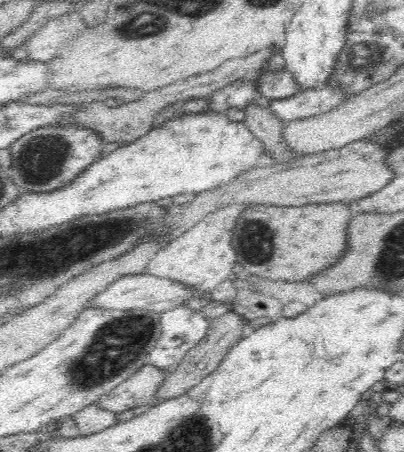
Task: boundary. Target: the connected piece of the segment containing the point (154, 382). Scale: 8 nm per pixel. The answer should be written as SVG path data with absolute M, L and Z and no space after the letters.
M147 363L132 377L102 395L95 405L114 414L141 406L156 406L162 402L156 398L156 393L170 372Z

